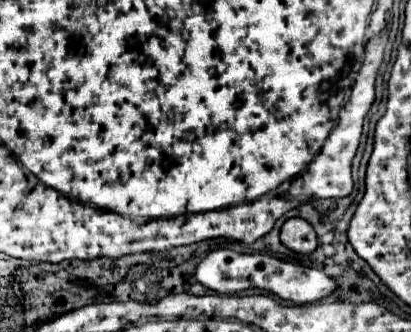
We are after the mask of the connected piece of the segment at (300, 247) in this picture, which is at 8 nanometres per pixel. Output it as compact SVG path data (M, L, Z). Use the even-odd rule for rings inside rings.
M300 217L288 219L282 225L280 231L280 241L294 253L302 253L302 255L310 255L316 247L318 247L318 239L316 233L312 229L312 225Z

